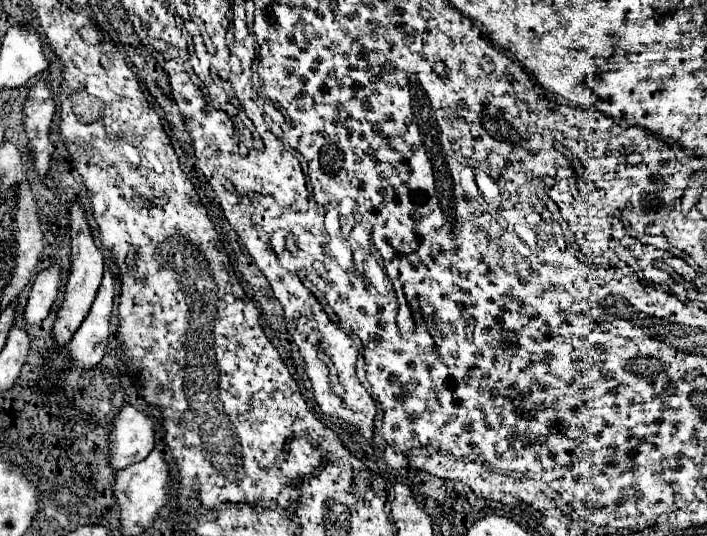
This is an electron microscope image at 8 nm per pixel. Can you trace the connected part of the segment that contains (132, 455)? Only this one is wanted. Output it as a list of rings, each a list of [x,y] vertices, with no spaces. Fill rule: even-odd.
[[[126,404],[112,420],[108,462],[118,472],[144,460],[154,448],[154,424],[134,406]]]

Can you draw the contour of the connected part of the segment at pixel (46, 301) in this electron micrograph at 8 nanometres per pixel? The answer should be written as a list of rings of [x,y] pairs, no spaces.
[[[56,266],[46,268],[36,276],[36,280],[32,284],[32,292],[24,306],[26,324],[38,324],[48,316],[48,312],[56,300],[58,288],[60,288],[60,270]]]

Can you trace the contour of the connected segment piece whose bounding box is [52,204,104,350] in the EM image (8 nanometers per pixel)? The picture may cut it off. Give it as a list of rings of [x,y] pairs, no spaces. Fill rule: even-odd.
[[[78,204],[72,206],[70,236],[72,236],[72,242],[70,242],[70,248],[72,248],[70,250],[70,274],[68,274],[66,288],[64,288],[64,300],[58,306],[56,320],[54,320],[54,326],[52,326],[52,338],[54,338],[54,348],[52,350],[58,350],[58,348],[66,346],[70,342],[70,338],[74,336],[74,332],[80,328],[80,324],[84,322],[84,318],[86,318],[86,314],[88,314],[88,310],[94,302],[94,296],[98,292],[98,286],[100,286],[102,274],[104,274],[102,252],[96,248],[96,244],[92,240],[92,234],[90,234],[90,226],[86,222],[86,212]]]

